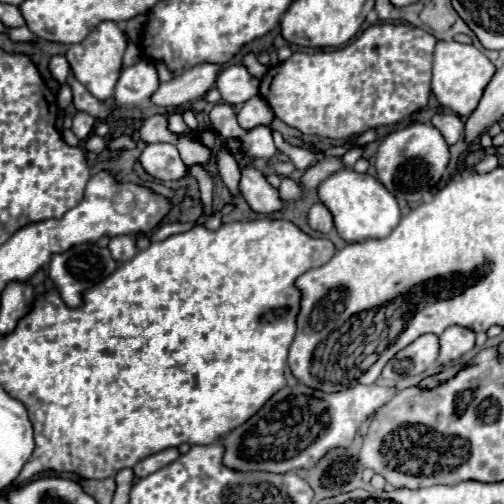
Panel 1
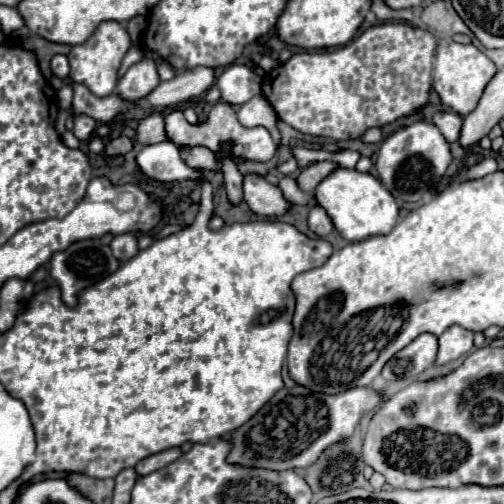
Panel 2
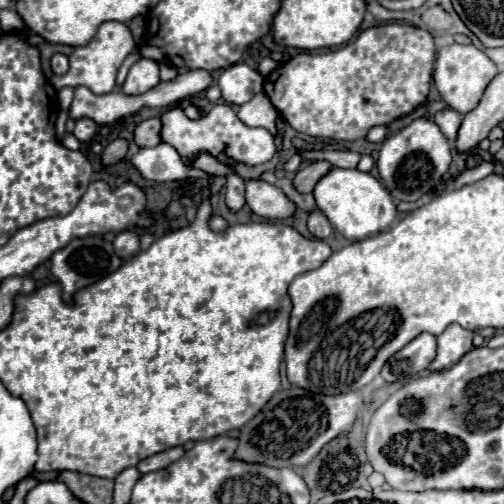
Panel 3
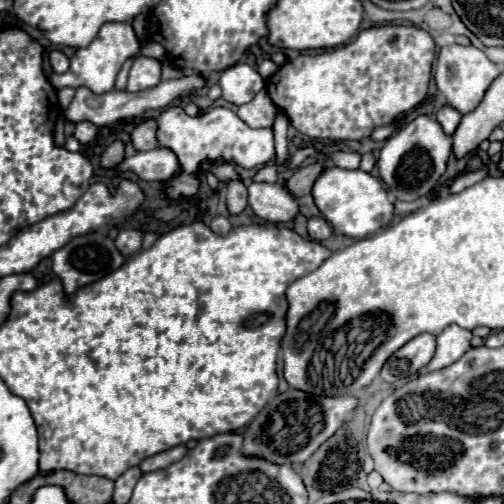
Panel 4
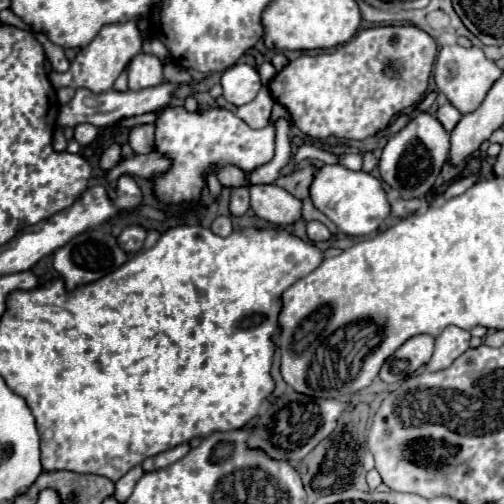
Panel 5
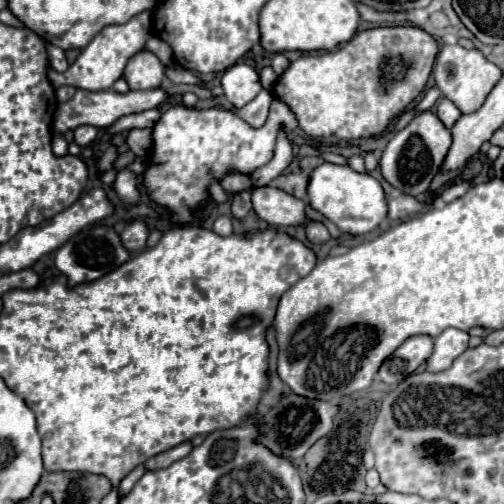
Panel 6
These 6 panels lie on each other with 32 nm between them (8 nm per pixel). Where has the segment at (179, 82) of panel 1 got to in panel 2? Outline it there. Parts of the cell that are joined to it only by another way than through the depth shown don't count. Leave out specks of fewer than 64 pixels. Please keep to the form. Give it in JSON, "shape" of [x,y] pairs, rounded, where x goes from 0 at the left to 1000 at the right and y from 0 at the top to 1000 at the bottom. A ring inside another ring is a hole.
{"shape":[[[397,131],[385,139],[369,139],[365,147],[353,147],[333,163],[317,163],[286,198],[306,214],[353,210],[369,198],[401,190],[421,171],[421,163],[425,163],[425,139]]]}

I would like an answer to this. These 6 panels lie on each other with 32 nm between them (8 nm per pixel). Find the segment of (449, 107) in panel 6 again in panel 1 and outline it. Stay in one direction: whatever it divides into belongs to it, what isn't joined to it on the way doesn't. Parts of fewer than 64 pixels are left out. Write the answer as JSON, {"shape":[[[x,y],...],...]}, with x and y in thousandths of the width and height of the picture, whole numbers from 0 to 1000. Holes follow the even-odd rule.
{"shape":[[[869,222],[857,230],[857,246],[877,262],[877,270],[885,274],[889,286],[901,286],[913,278],[917,270],[917,254],[921,254],[921,242],[909,226],[901,222]]]}

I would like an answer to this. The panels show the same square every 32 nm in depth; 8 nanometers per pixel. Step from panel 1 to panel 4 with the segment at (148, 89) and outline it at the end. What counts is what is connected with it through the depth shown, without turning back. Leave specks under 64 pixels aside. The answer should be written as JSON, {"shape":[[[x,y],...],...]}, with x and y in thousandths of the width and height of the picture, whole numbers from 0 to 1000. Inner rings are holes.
{"shape":[[[266,111],[258,147],[254,147],[254,183],[278,183],[317,167],[321,159],[321,131],[310,115],[294,111]]]}

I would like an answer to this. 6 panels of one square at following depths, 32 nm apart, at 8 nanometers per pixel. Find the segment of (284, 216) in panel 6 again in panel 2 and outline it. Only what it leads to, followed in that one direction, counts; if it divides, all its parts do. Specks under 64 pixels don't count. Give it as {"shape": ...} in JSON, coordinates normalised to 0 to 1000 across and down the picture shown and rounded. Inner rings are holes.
{"shape":[[[520,349],[484,353],[484,401],[496,417],[524,433],[548,433],[575,421],[575,401],[560,389],[556,373],[528,361]]]}

